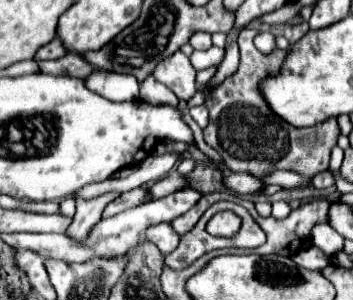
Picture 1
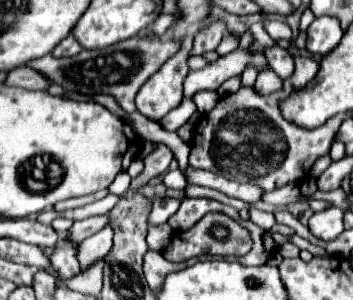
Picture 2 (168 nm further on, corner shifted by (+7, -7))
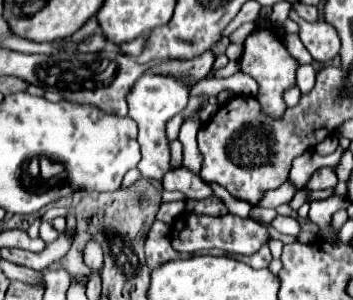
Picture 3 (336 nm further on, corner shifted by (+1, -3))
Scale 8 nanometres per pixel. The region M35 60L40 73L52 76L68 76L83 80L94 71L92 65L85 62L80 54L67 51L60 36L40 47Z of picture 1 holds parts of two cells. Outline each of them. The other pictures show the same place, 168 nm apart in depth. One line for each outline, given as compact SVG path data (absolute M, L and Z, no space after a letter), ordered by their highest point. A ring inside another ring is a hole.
M56 36L56 38L52 39L50 43L47 43L38 49L35 60L42 61L59 59L60 57L67 55L67 53L69 53L69 51L67 51L64 46L64 42L60 39L60 36Z
M72 52L59 59L37 61L37 68L39 68L40 73L75 77L82 80L89 77L94 71L92 65L85 62L80 54Z

